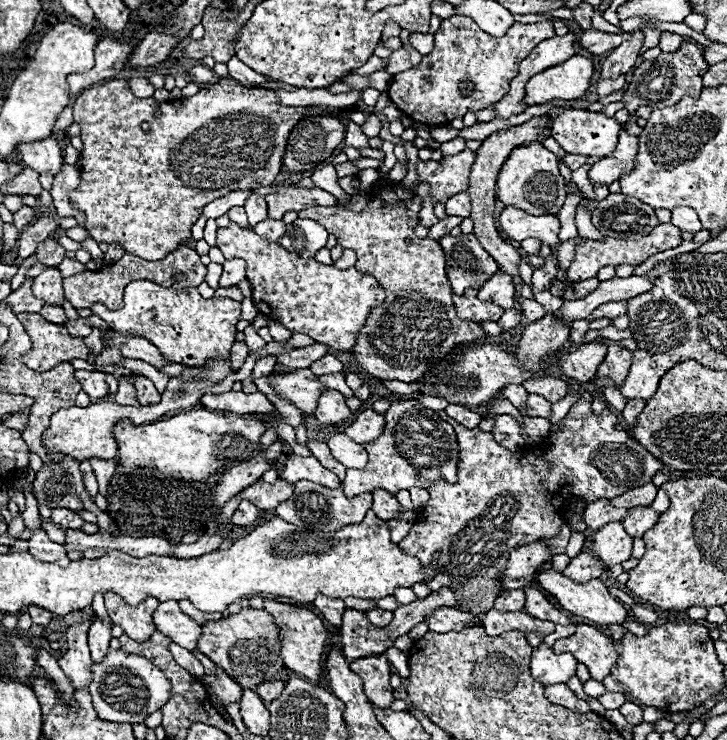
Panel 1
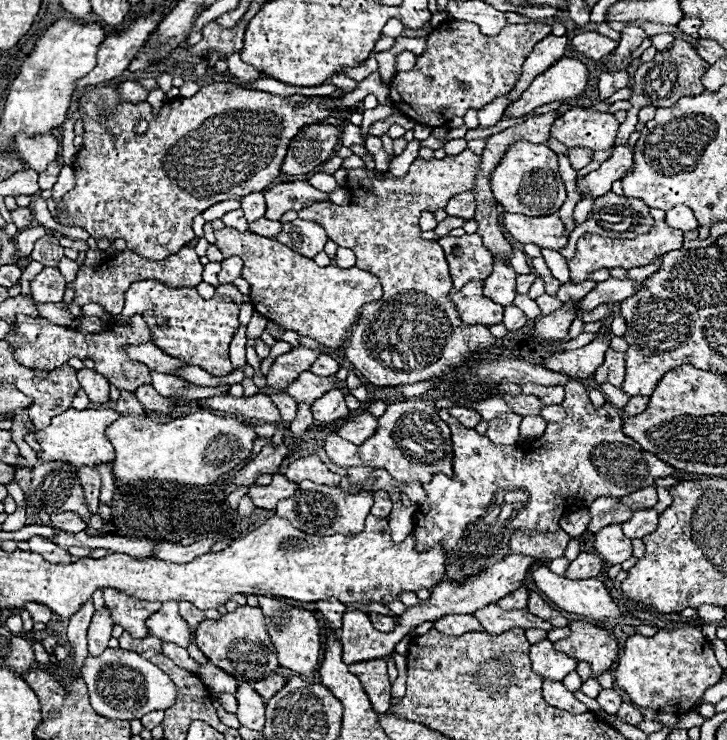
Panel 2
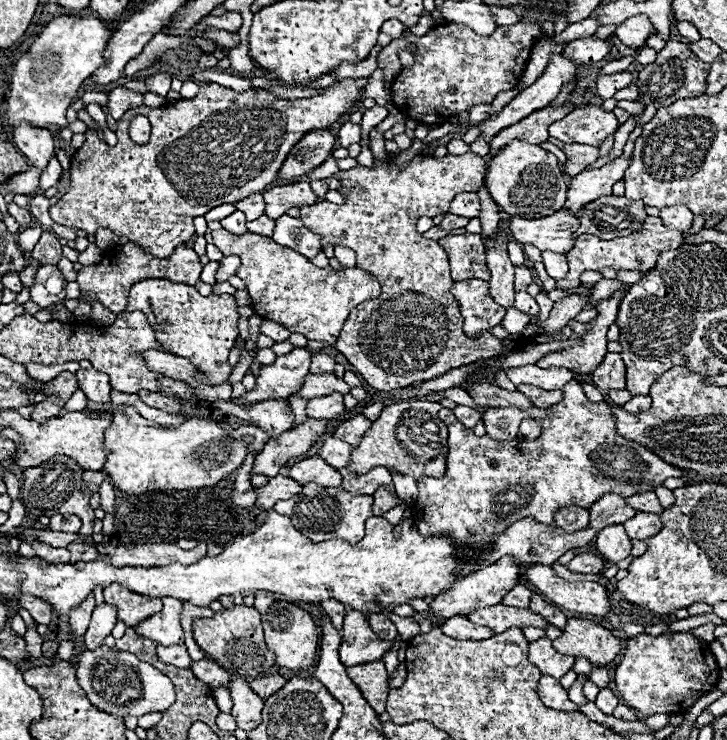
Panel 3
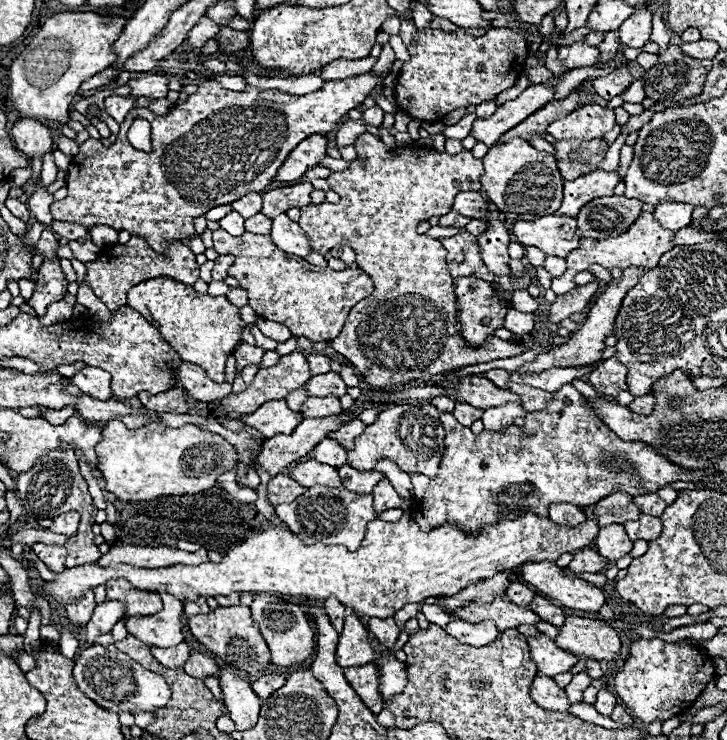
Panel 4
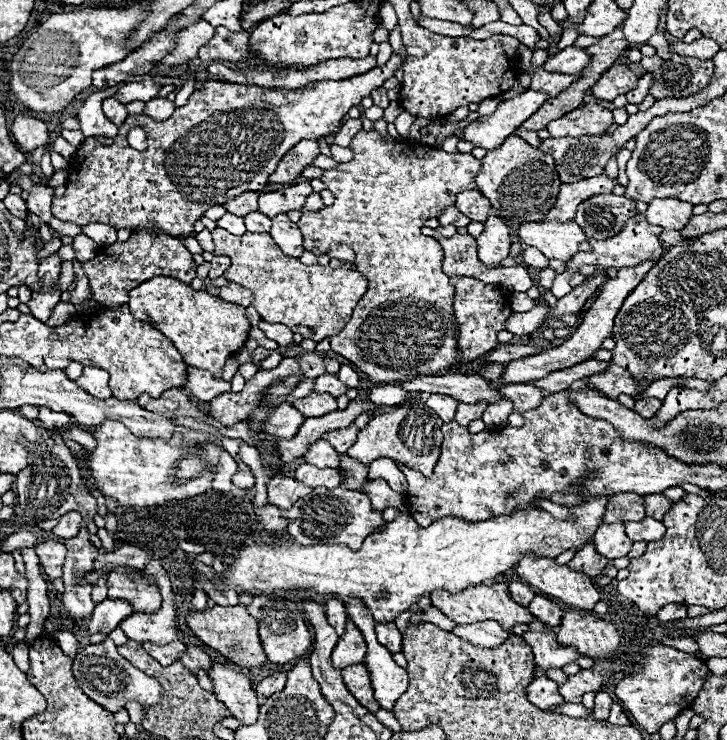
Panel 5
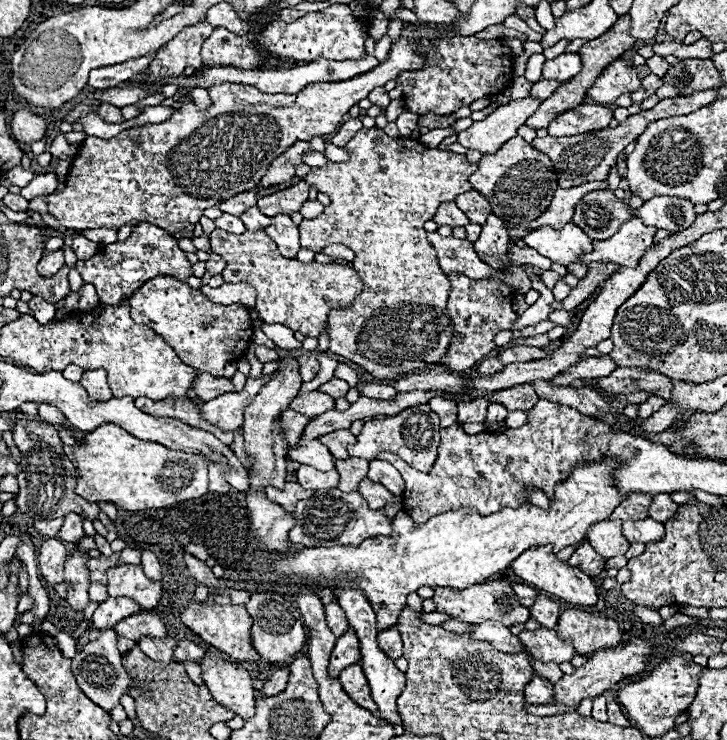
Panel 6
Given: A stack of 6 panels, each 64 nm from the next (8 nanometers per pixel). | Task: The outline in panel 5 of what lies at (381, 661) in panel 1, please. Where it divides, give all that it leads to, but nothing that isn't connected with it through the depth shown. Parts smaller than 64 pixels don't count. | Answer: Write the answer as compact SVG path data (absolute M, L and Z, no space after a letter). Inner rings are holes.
M364 664L344 668L342 678L344 678L344 684L348 686L348 690L352 692L352 696L356 696L356 700L360 704L364 704L364 708L368 708L374 714L380 710L380 704L374 700L374 688L372 688L370 672L364 668Z

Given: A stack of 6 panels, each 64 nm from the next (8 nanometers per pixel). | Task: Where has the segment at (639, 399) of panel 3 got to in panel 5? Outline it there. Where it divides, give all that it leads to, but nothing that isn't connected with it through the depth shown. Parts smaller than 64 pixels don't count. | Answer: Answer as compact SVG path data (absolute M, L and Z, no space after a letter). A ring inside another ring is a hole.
M642 398L642 400L636 400L634 412L638 412L644 418L652 418L660 410L660 406L662 406L662 400L658 398Z

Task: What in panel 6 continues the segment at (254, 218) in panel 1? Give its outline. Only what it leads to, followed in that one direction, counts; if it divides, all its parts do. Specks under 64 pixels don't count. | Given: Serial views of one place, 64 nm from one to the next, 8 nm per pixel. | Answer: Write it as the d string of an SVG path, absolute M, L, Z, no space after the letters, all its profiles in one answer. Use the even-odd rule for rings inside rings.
M242 192L236 194L224 202L218 204L218 208L226 214L234 214L234 216L242 216L248 208L252 208L256 204L256 194L254 192Z

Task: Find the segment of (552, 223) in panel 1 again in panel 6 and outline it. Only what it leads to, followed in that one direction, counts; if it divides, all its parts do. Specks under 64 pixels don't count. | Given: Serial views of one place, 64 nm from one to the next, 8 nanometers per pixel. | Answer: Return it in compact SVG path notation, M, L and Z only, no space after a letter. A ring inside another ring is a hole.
M568 222L564 228L544 226L530 230L522 240L542 256L564 266L578 262L578 256L592 252L592 240L572 222Z

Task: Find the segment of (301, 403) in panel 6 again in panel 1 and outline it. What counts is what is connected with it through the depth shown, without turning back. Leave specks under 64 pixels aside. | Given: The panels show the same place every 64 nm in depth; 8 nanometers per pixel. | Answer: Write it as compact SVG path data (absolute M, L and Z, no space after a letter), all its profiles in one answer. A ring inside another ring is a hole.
M328 390L326 394L322 394L320 400L318 400L318 408L314 412L316 420L320 424L326 424L326 426L328 424L338 424L338 422L346 420L350 414L352 412L346 406L346 398L336 390Z

